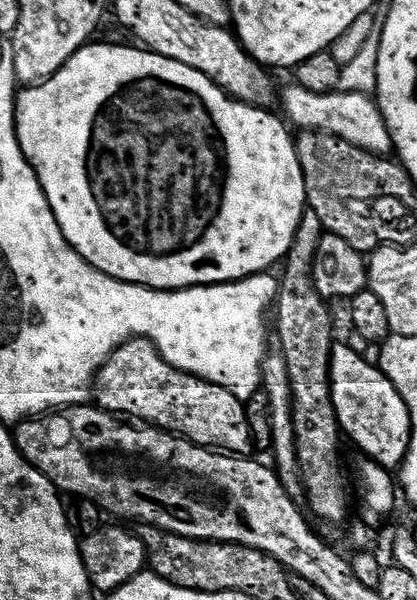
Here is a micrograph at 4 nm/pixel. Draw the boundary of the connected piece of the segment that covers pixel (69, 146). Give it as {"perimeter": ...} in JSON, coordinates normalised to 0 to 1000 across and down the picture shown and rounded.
{"perimeter":[[[216,68],[189,87],[180,87],[180,93],[170,93],[170,100],[161,100],[161,107],[151,113],[141,113],[141,120],[132,120],[125,130],[113,132],[110,137],[91,137],[86,143],[62,143],[41,158],[41,232],[50,242],[50,252],[74,273],[74,280],[89,288],[94,307],[122,340],[122,353],[132,353],[132,367],[141,373],[151,393],[170,407],[170,413],[180,413],[180,420],[189,420],[189,427],[199,427],[199,433],[209,433],[209,440],[218,440],[237,453],[288,470],[312,470],[326,477],[360,477],[367,483],[453,483],[460,477],[523,477],[530,470],[573,470],[583,463],[604,463],[612,457],[652,452],[657,448],[652,443],[664,435],[667,442],[676,433],[691,430],[693,415],[707,400],[707,387],[717,380],[717,367],[731,358],[736,348],[727,280],[719,278],[705,225],[700,222],[693,225],[695,212],[671,195],[664,198],[659,192],[645,190],[655,187],[643,182],[597,177],[590,170],[573,170],[564,163],[549,162],[504,130],[487,127],[487,120],[468,120],[468,113],[448,113],[448,107],[429,107],[429,100],[381,93],[362,83],[331,80],[326,75],[319,75],[321,78],[269,77],[261,70],[233,68]]]}

